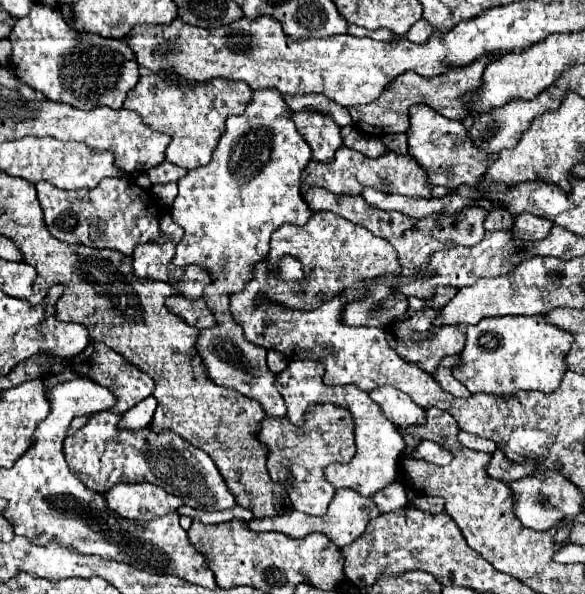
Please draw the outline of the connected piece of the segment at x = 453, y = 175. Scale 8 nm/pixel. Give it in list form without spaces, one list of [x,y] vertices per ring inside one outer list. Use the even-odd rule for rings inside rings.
[[[414,106],[410,108],[410,128],[408,136],[408,152],[412,158],[426,170],[426,178],[432,186],[444,188],[458,188],[462,184],[476,186],[476,180],[484,176],[488,164],[496,160],[496,154],[480,150],[474,140],[470,140],[468,130],[462,122],[454,122],[438,114],[428,106]]]

